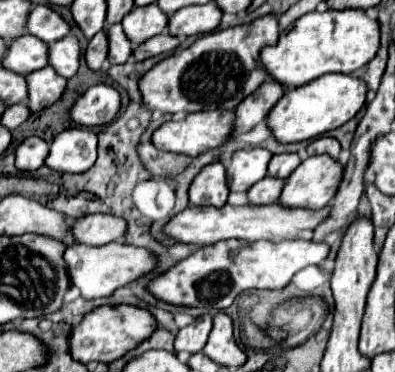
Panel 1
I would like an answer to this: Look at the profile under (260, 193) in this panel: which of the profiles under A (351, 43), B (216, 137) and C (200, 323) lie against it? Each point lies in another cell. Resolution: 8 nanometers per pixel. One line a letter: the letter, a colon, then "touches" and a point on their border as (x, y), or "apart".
A: apart
B: apart
C: apart

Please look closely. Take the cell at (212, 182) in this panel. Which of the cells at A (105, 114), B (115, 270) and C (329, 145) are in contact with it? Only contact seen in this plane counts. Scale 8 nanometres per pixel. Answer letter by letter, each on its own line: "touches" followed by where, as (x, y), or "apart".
A: apart
B: apart
C: apart

